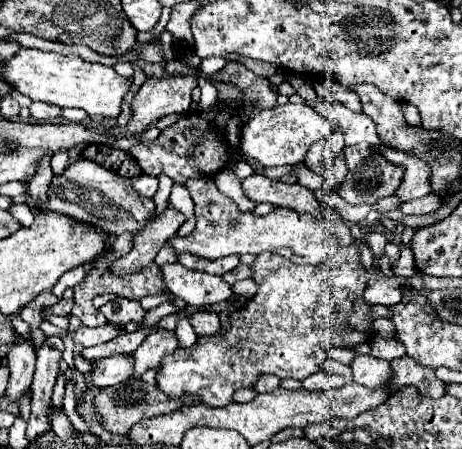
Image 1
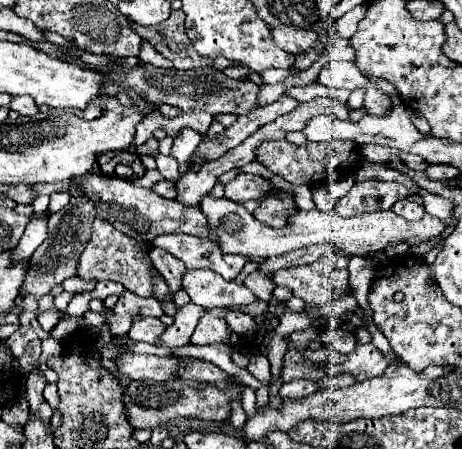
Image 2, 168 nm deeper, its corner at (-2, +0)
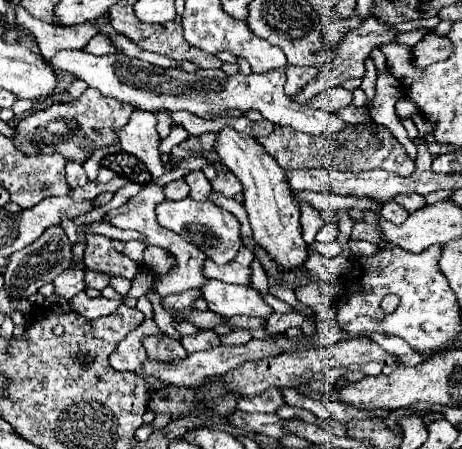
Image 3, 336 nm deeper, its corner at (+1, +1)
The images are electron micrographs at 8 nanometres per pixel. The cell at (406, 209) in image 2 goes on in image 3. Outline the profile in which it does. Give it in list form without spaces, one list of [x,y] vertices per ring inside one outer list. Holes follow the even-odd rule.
[[[391,200],[391,202],[383,204],[383,208],[381,208],[381,216],[383,216],[385,220],[393,222],[393,224],[403,224],[403,222],[407,220],[409,212],[407,212],[403,206],[399,206],[395,200]]]

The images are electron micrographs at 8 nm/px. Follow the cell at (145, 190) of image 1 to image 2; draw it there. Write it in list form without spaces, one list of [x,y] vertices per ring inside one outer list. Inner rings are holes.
[[[160,181],[160,183],[156,183],[156,185],[152,187],[152,191],[158,193],[158,195],[162,195],[162,197],[172,197],[172,199],[178,195],[176,185],[170,183],[170,181]]]

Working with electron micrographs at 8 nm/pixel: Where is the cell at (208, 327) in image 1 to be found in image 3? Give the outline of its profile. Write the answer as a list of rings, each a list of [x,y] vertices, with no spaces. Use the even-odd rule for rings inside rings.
[[[199,330],[197,334],[183,336],[183,338],[181,338],[181,344],[183,344],[183,348],[191,354],[191,352],[215,348],[215,346],[221,344],[221,340],[219,340],[219,334],[217,334],[215,330]]]

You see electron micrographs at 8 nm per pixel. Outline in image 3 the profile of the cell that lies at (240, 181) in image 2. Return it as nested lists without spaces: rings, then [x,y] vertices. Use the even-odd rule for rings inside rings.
[[[219,172],[217,178],[211,182],[213,190],[225,198],[233,198],[237,192],[241,192],[239,180],[231,172]]]

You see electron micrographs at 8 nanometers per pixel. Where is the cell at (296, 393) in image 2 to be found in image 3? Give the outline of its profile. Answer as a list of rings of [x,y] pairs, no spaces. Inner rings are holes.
[[[269,388],[263,392],[263,396],[257,396],[255,400],[239,400],[237,410],[243,412],[275,412],[285,404],[285,398],[279,388]]]

